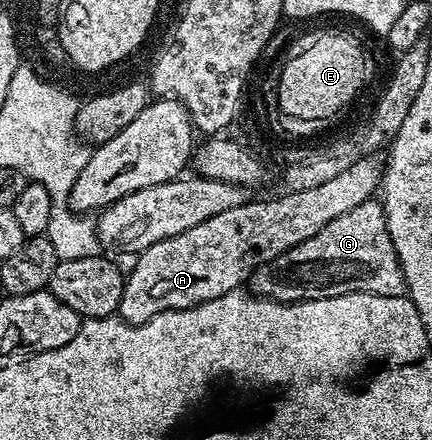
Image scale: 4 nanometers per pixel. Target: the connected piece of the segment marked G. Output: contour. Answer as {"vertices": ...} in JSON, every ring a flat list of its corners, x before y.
{"vertices":[[376,198,362,202,362,206,354,206,354,210,346,210,342,218,334,218,334,222,326,222,326,226,322,226,322,230,318,230,314,238,306,238,306,242,298,242,298,246,286,250,268,264,258,266,258,270,250,277,250,288,255,295,264,296,267,300,277,300,283,304,334,298,338,294,355,292,403,296,408,290,402,274,402,266,398,262,398,254,394,250,394,242,390,238,390,230,386,226,383,203]]}

